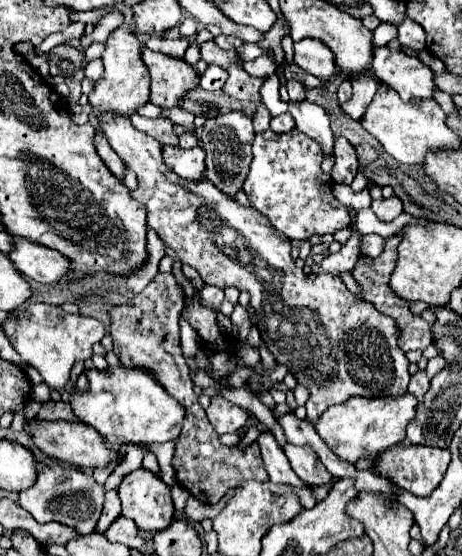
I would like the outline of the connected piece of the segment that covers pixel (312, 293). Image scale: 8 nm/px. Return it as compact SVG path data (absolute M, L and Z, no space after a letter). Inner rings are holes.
M101 115L101 127L103 127L103 135L107 137L107 141L109 141L109 145L113 147L113 151L125 161L125 165L127 165L129 171L135 171L135 175L137 175L137 179L139 179L139 189L137 189L137 191L131 191L131 197L133 197L135 201L139 201L139 203L145 205L145 209L147 209L147 225L157 231L157 235L163 239L163 243L169 245L169 247L179 255L181 263L187 263L187 265L191 265L193 269L197 269L205 283L217 285L217 287L221 287L221 289L225 289L225 287L237 287L237 289L247 291L247 293L251 295L251 307L255 309L255 315L257 315L257 329L261 331L263 343L265 343L267 349L273 353L275 361L277 361L279 365L287 367L287 371L297 379L299 385L303 385L303 387L309 389L309 401L305 403L305 407L307 407L307 421L309 421L309 423L315 423L315 421L317 421L317 415L321 415L329 405L343 403L343 401L347 401L347 399L351 399L351 397L357 397L357 395L359 395L359 397L401 397L401 395L407 393L407 383L409 383L409 371L407 371L407 367L409 367L409 361L407 361L405 353L401 351L401 347L397 345L401 331L399 331L397 323L395 323L389 315L377 311L373 303L365 303L365 301L357 299L353 293L349 293L349 289L345 287L345 283L341 281L339 275L331 275L331 273L327 273L327 275L305 275L303 269L297 267L295 261L289 257L289 253L291 253L291 239L287 239L285 235L281 235L281 233L269 223L269 219L265 219L265 215L257 213L253 207L243 207L243 205L239 205L233 197L229 197L229 195L225 195L221 189L217 189L209 179L185 181L185 179L181 179L179 175L173 175L173 169L169 169L169 167L165 165L161 153L159 153L159 141L153 139L151 135L145 135L143 131L137 131L137 129L131 125L129 119L119 117L119 115Z

